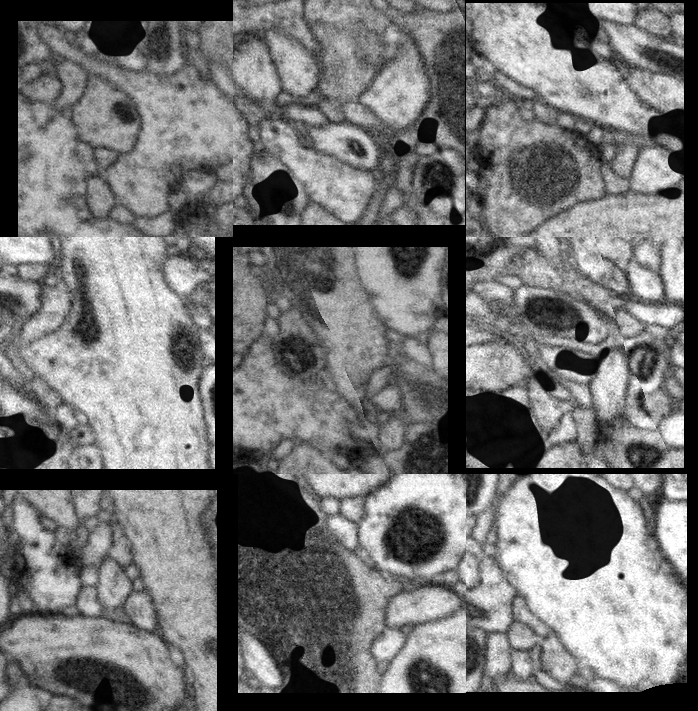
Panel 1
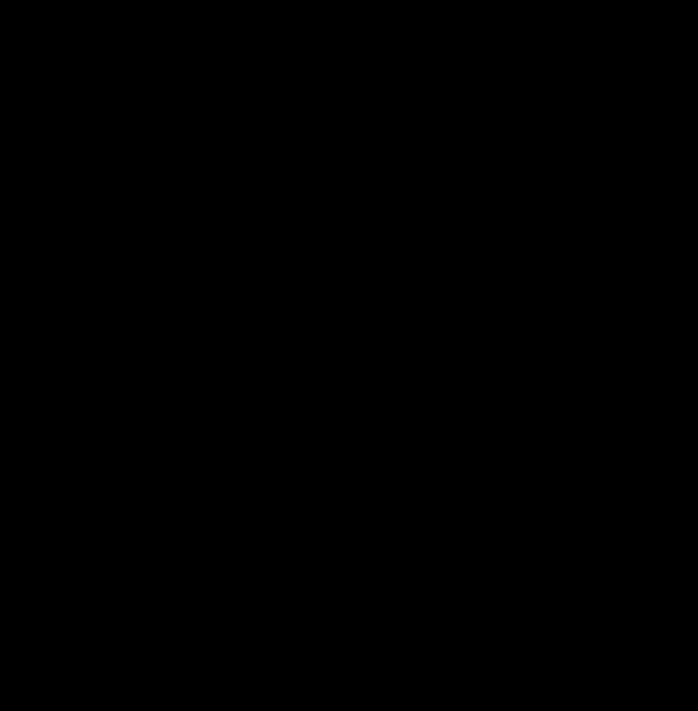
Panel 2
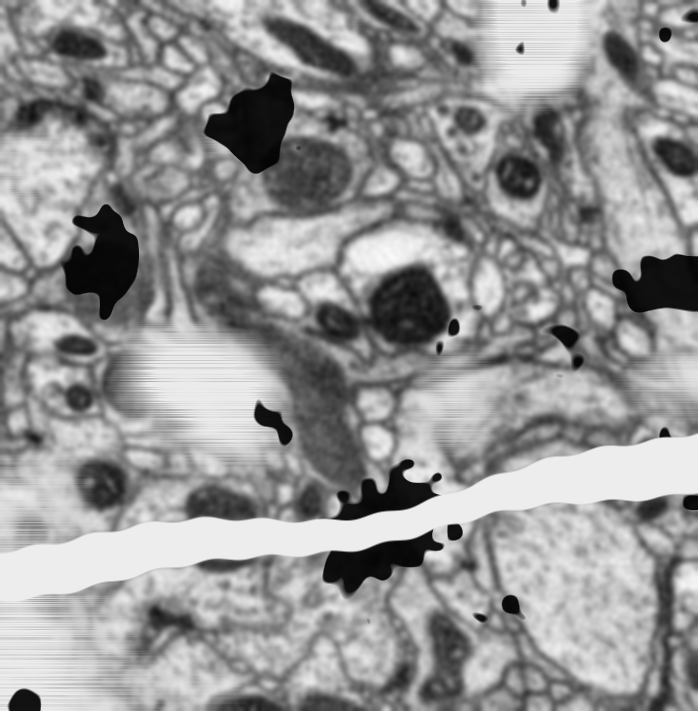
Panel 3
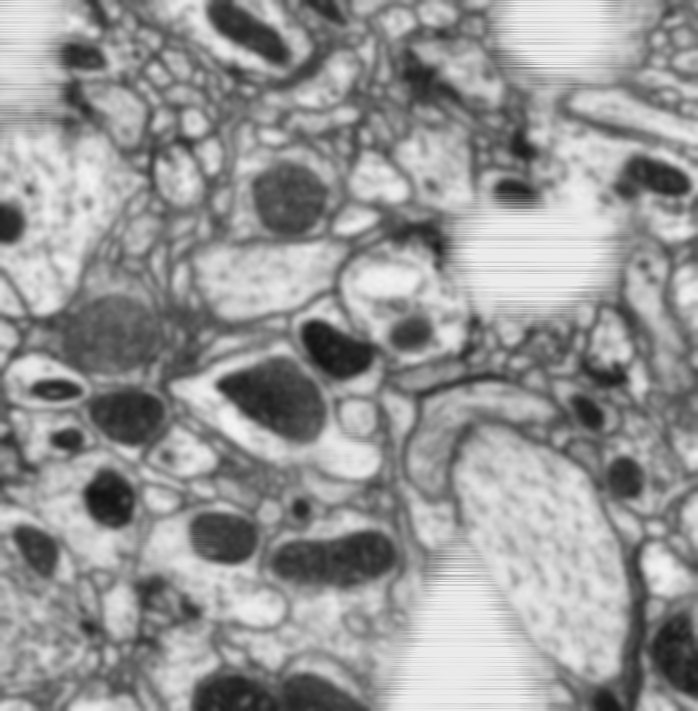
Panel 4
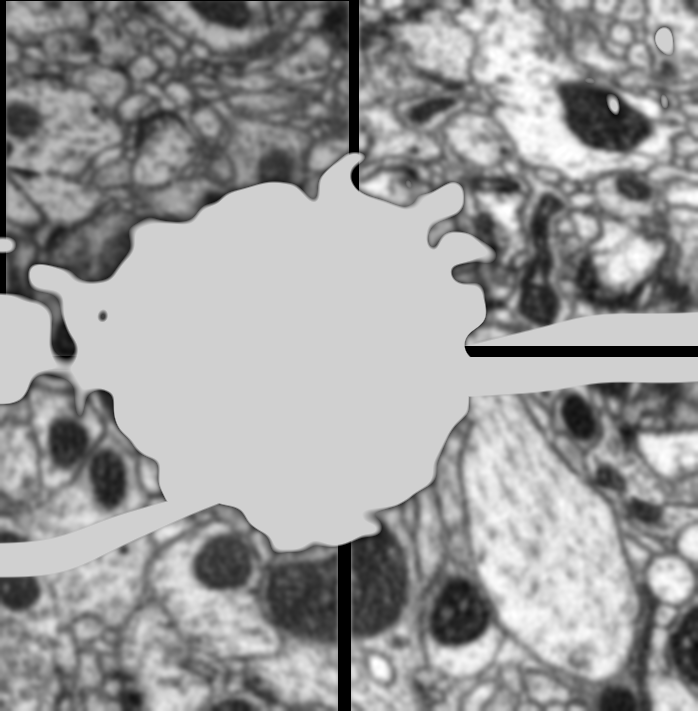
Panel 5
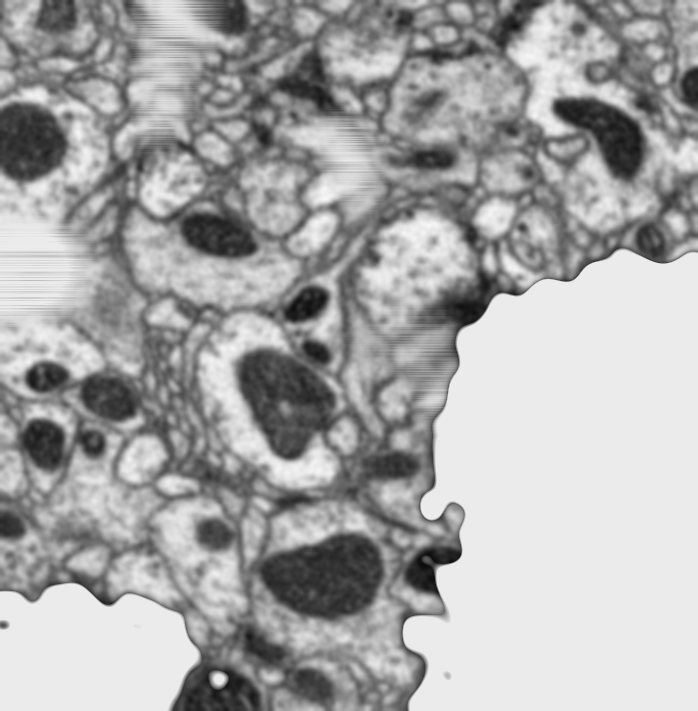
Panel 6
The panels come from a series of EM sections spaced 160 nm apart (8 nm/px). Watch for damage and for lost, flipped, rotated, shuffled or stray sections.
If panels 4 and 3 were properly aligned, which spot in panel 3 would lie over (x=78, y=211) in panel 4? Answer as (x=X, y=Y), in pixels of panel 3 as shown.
(x=73, y=163)

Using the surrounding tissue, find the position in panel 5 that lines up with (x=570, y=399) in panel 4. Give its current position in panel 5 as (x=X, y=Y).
(x=565, y=397)

